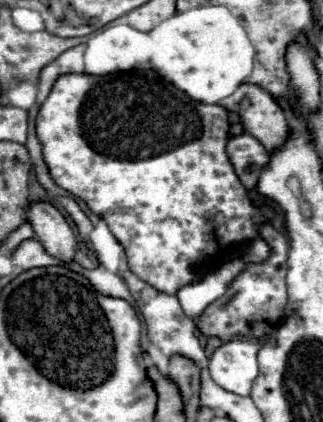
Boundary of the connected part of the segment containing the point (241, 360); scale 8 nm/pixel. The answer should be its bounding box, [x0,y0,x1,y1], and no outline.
[209,336,271,396]

